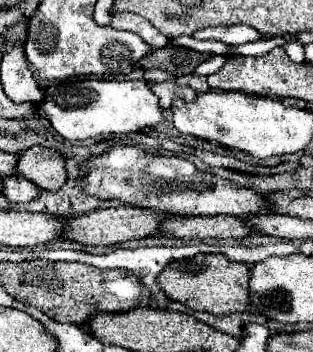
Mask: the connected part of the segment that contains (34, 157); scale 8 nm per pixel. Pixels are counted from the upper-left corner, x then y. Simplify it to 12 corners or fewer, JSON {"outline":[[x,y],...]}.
{"outline":[[42,145],[18,157],[18,173],[46,191],[68,179],[64,157]]}

